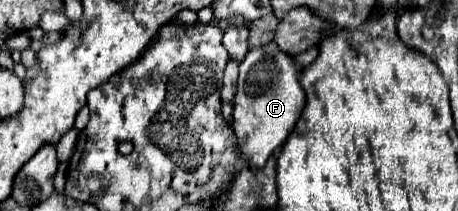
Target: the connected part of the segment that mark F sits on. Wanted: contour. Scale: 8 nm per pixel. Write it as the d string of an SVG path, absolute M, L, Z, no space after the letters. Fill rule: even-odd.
M272 43L248 51L244 63L240 63L238 91L232 111L232 129L236 133L238 153L244 155L246 161L256 169L262 169L268 157L282 147L296 125L296 117L300 117L300 109L304 107L300 69L302 67L298 67L292 57L284 57L284 53L280 53L280 49L276 49L276 45ZM244 71L250 71L250 75L242 79ZM242 83L250 83L250 91L242 91Z

